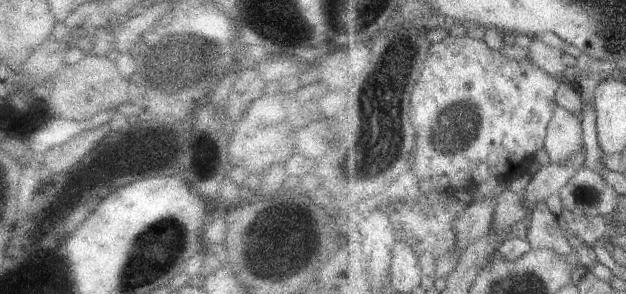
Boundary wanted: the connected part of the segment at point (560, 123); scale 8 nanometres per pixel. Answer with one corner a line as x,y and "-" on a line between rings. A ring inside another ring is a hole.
558,106
551,119
544,148
551,161
566,163
582,151
586,154
582,117

